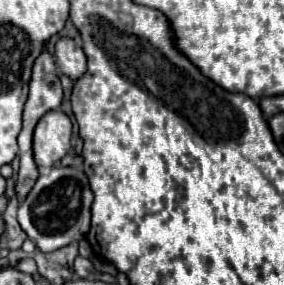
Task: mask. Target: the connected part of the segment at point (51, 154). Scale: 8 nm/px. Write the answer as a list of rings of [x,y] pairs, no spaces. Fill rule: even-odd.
[[[50,110],[44,114],[34,130],[34,160],[38,168],[50,168],[60,162],[72,140],[72,122],[62,110]]]

